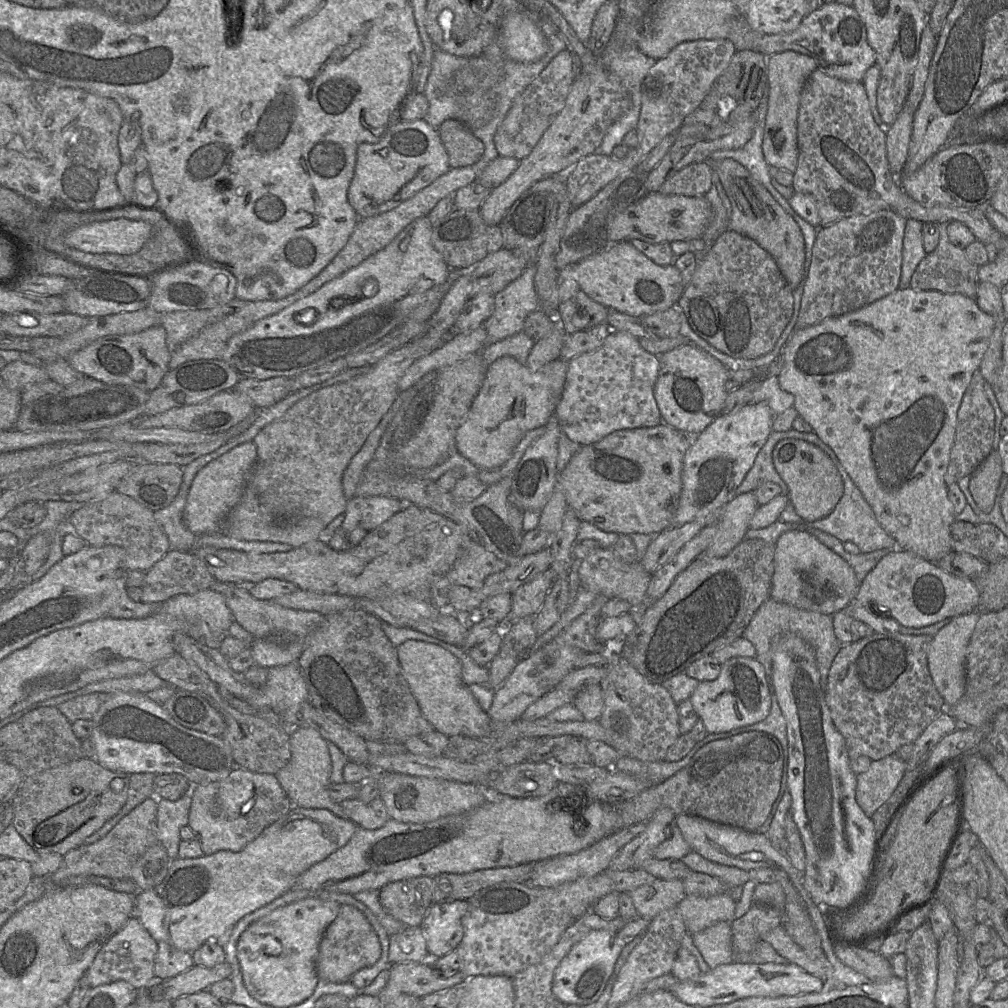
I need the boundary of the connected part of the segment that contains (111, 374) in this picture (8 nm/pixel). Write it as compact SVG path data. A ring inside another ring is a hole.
M161 325L136 334L114 335L98 339L69 357L70 365L85 377L109 385L133 386L149 393L159 386L170 370L169 361L166 332Z

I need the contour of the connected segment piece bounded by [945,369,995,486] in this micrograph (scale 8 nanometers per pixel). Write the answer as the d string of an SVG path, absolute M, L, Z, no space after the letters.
M981 370L974 372L967 387L957 414L957 428L955 440L950 452L949 464L945 474L946 485L958 483L964 476L971 475L985 460L992 450L994 441L995 411L990 404L985 391Z

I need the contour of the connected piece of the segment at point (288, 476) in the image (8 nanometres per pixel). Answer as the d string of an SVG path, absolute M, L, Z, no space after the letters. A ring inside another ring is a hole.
M453 331L446 335L443 341L422 335L387 354L373 365L368 373L312 392L296 402L280 418L266 425L253 439L257 448L257 463L240 500L227 515L221 532L236 539L280 542L293 548L318 540L320 532L337 515L345 511L349 499L343 493L343 472L394 403L399 394L399 380L416 360L434 351L452 334ZM291 511L296 511L304 518L292 525L283 525L275 521L274 518L279 513Z

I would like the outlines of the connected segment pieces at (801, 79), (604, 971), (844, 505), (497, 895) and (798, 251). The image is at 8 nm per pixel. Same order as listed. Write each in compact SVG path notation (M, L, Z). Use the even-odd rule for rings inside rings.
M784 51L767 57L768 69L768 108L765 117L762 152L765 161L770 167L795 172L798 164L797 117L799 100L802 88L810 74L818 68L816 60L808 55L795 51Z
M595 930L590 932L571 948L555 969L552 982L553 995L565 1005L587 1005L595 1002L603 992L623 946L624 945L618 942L616 933L614 932L607 930Z
M811 443L815 446L822 449L832 460L834 465L836 466L842 480L844 491L841 499L835 506L834 510L824 518L819 520L805 522L801 519L799 515L795 512L793 505L788 502L784 510L779 515L779 520L786 523L795 523L800 524L801 522L805 523L809 528L816 528L823 532L829 533L840 540L842 543L844 542L852 542L854 543L860 550L861 553L871 553L880 549L896 549L895 540L889 536L884 529L878 523L875 514L869 504L864 499L862 493L854 484L849 474L846 472L839 459L837 458L835 452L826 444L821 445L817 443Z
M605 869L593 876L579 878L551 887L537 887L529 883L501 882L484 888L468 901L468 910L462 919L464 935L456 947L461 958L459 972L465 979L478 975L508 976L513 978L530 965L537 964L559 941L564 931L593 904L612 892L630 892L651 883L656 878L642 869L618 871Z
M709 157L703 162L717 174L731 203L732 214L728 221L728 229L758 243L772 256L789 287L792 290L797 288L802 279L805 262L805 242L798 224L767 189L735 160Z

